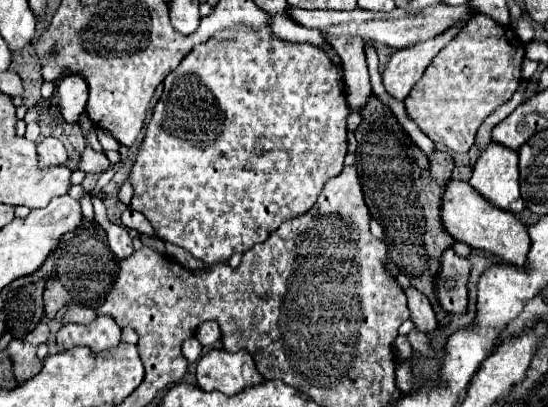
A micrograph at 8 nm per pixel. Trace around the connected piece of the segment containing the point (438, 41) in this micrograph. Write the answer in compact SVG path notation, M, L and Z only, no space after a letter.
M458 23L458 27L452 27L450 31L444 31L442 35L434 37L432 41L424 41L424 43L416 43L410 45L406 49L396 51L386 69L384 69L384 77L382 83L386 87L386 91L398 99L404 101L406 95L410 93L410 89L416 85L416 81L424 75L426 67L432 63L432 59L440 53L440 49L444 49L446 43L450 43L454 39L454 35L464 27L466 23Z

